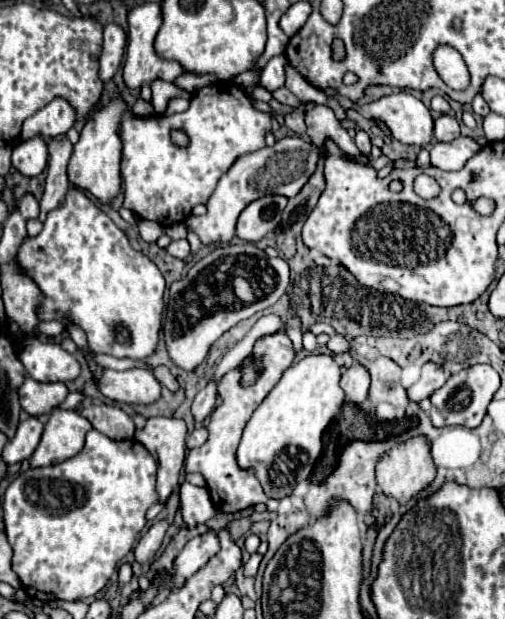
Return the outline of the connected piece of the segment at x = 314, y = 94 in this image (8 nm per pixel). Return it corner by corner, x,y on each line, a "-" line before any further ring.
287,65
287,89
293,91
293,95
297,95
299,101
315,101
315,103
329,103
329,107
333,107
333,111
337,111
337,117
343,121
347,119
345,109
339,105
337,99
325,95
321,89
311,87
291,65

